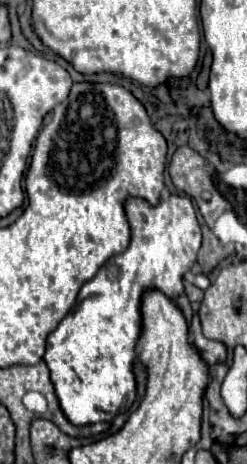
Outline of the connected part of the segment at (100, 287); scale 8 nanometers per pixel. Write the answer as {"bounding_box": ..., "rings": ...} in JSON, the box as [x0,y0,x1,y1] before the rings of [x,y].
{"bounding_box":[44,193,200,425],"rings":[[[172,193],[166,201],[160,199],[158,205],[150,205],[146,199],[128,197],[124,203],[124,211],[130,223],[132,239],[126,251],[110,257],[96,273],[92,281],[88,281],[78,297],[70,313],[62,319],[54,333],[48,335],[44,361],[50,369],[50,377],[60,401],[64,415],[74,425],[90,425],[100,421],[112,421],[120,411],[126,411],[136,399],[136,381],[132,373],[134,347],[140,333],[140,297],[146,287],[156,287],[168,297],[178,297],[182,287],[182,275],[196,261],[196,253],[200,249],[200,225],[196,219],[196,211],[192,201],[186,195]]]}

